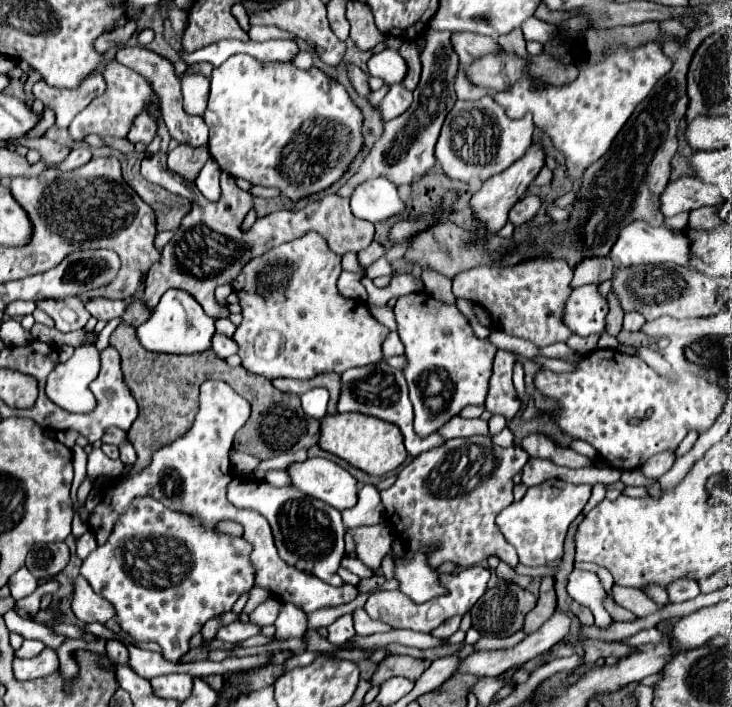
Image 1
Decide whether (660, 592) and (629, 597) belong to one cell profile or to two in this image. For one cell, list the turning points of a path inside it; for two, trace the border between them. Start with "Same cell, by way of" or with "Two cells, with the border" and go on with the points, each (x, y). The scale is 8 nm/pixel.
Two cells, with the border (641, 589), (642, 591), (644, 591), (644, 593), (646, 593), (646, 595), (650, 599), (652, 599), (652, 601), (655, 601), (661, 608)

